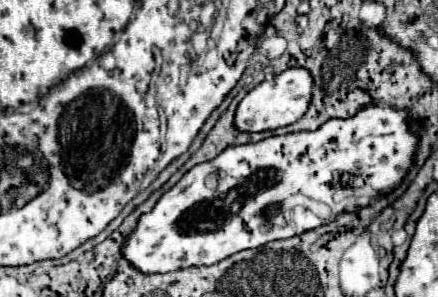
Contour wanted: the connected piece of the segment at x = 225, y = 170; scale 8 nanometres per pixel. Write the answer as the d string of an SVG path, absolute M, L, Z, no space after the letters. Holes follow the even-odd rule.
M370 102L370 104L362 106L362 110L358 110L358 114L354 114L350 118L330 118L318 130L312 130L312 132L290 132L290 134L282 134L282 136L270 136L270 138L264 138L260 142L250 142L250 144L242 144L242 146L230 146L218 158L214 158L210 162L204 162L204 164L198 164L190 172L186 172L180 178L180 182L174 188L170 188L158 200L158 204L152 208L152 212L142 214L140 220L138 220L138 228L132 232L132 236L128 236L122 254L140 272L144 272L144 274L160 272L162 274L162 272L172 272L176 268L210 266L210 264L216 264L216 262L220 262L220 260L224 260L224 258L228 258L228 256L232 256L232 254L236 254L240 250L258 248L258 246L264 246L264 244L268 244L272 240L282 240L282 238L292 238L292 236L304 234L304 232L314 230L314 228L318 228L322 224L330 224L336 216L340 216L344 212L358 212L360 208L368 206L370 200L376 200L376 198L382 198L382 196L390 194L402 182L402 178L408 174L408 170L414 166L414 154L418 150L418 144L420 144L420 136L410 130L410 112L408 110L400 110L400 108L394 108L394 106ZM210 176L216 176L216 182L218 182L216 188L210 188L206 184L206 180ZM316 202L330 206L330 216L328 218L320 218L314 212L314 208L308 208L310 204L316 204Z

